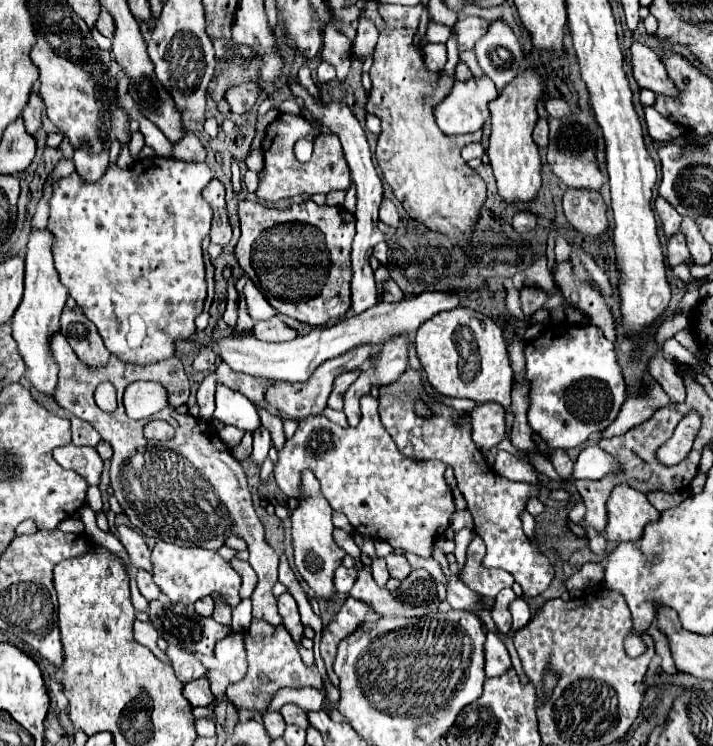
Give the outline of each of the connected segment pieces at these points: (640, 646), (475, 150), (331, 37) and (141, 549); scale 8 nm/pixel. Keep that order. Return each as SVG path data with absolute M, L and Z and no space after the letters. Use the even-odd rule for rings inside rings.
M635 634L635 636L629 636L629 638L625 640L625 650L629 652L629 656L639 656L639 654L645 650L645 644L643 644L643 640Z
M473 142L473 144L467 144L463 150L461 150L461 156L465 160L471 160L471 158L481 158L485 154L485 148L479 144L479 142Z
M325 26L325 44L321 60L329 62L337 70L337 78L343 82L351 66L351 40L337 32L333 26Z
M117 526L117 538L125 546L125 550L129 552L133 566L143 568L143 570L151 570L151 560L149 560L151 550L147 548L147 544L145 544L143 536L139 536L139 532L135 532L129 526Z

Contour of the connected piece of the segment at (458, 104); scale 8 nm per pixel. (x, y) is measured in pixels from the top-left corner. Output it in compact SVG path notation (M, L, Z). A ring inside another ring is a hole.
M485 76L481 80L471 78L457 82L449 96L435 108L437 126L445 134L477 132L489 118L489 100L497 96L495 84Z

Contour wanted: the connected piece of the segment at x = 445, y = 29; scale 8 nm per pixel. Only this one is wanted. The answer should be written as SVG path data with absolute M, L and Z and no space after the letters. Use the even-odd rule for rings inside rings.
M430 21L427 27L426 38L429 43L446 43L451 33L450 27Z

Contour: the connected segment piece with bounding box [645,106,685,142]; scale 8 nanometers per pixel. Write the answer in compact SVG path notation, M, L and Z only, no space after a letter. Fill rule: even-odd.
M645 108L645 124L647 124L647 134L651 140L655 142L669 142L679 138L681 134L685 134L685 128L671 124L667 118L659 116L659 112L655 112L655 108Z

